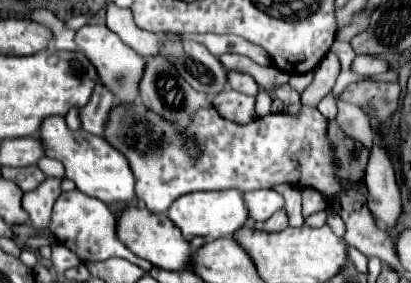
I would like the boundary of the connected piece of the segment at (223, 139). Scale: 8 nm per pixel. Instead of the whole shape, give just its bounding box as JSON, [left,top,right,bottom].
[103,99,343,213]

